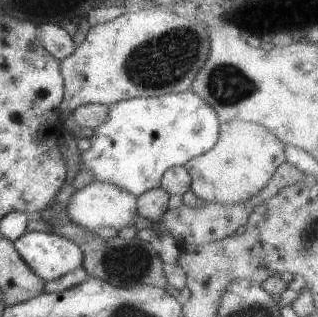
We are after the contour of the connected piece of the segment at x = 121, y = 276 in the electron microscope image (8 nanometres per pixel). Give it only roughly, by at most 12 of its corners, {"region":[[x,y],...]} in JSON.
{"region":[[68,181],[35,217],[82,250],[87,277],[121,288],[163,288],[165,265],[150,242],[71,222]]}

